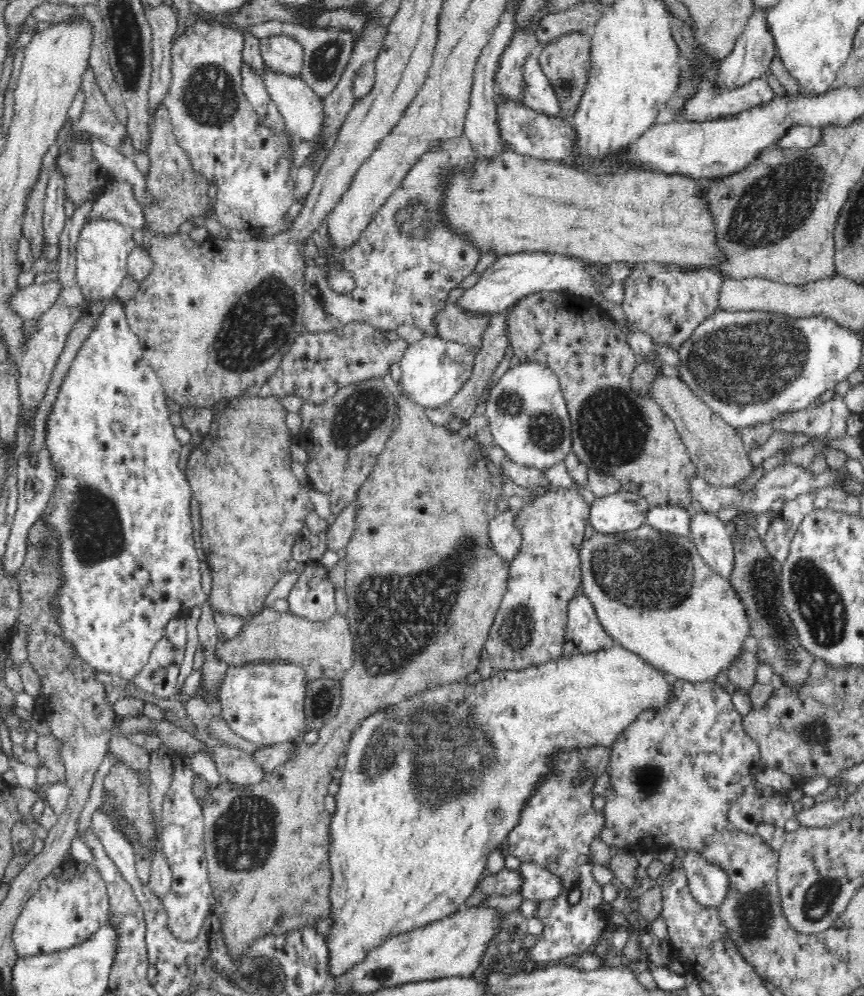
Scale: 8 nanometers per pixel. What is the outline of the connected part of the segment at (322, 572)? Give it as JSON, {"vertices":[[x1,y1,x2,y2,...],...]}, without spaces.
{"vertices":[[320,562,308,563,286,600,294,616,310,622,324,622,336,614,333,574]]}

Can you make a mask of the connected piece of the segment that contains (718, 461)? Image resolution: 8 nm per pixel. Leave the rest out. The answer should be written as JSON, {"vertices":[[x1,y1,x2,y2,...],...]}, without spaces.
{"vertices":[[655,371,649,385,648,397,675,424,690,458,696,465,697,476,717,487,738,487,743,484,753,468,748,451,736,429,712,411,710,405,701,400,680,376,666,376]]}

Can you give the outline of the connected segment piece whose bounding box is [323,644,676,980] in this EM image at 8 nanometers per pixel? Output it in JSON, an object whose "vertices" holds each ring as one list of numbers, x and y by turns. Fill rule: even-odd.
{"vertices":[[614,644,604,650,563,655,544,664,532,665,522,670,495,671,486,676,485,680,474,680,474,684,467,684,465,678,453,680,448,684,437,684,436,687,418,692,418,695,406,700,406,703,382,708,366,718,353,735,349,748,346,748,344,775,340,778,340,787,335,796,336,810,327,824,327,830,329,830,327,856,332,876,328,894,329,910,323,914,323,917,330,922,328,934,324,939,327,946,327,974,330,980,346,976,354,966,366,960,370,950,378,948,392,936,405,934,438,919,446,918,464,907,468,896,486,877,488,856,494,850,500,850,510,830,514,830,520,824,529,801,535,796,534,792,547,779,559,772,557,757,563,753,564,755,567,753,585,754,597,747,611,749,626,728,642,715,642,712,648,712,648,710,656,712,670,706,670,702,676,696,674,681,674,678,668,676,662,669,654,667,635,652]]}

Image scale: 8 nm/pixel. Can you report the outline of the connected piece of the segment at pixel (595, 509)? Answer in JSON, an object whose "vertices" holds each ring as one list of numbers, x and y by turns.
{"vertices":[[623,487,606,496,594,498,589,506,589,522,596,532,628,532,645,522,650,508,652,506,646,497]]}

